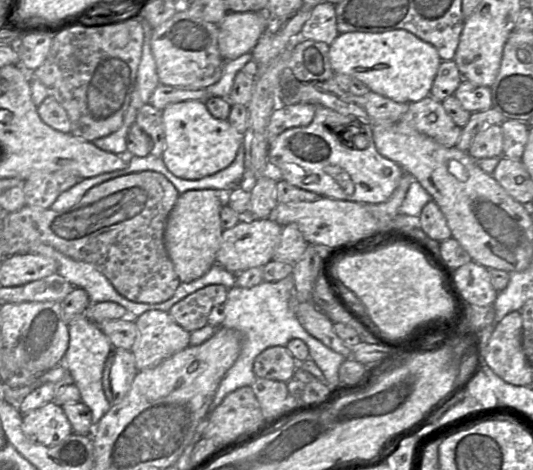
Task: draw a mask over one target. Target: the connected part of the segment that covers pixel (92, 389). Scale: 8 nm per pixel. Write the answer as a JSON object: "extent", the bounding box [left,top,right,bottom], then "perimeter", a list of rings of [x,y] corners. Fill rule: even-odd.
{"extent":[63,315,113,426],"perimeter":[[[80,315],[71,321],[68,331],[69,345],[64,355],[63,364],[80,391],[81,401],[91,410],[92,423],[96,426],[111,407],[104,393],[102,376],[106,360],[112,353],[113,347],[109,338],[100,330],[99,325],[85,315]]]}

